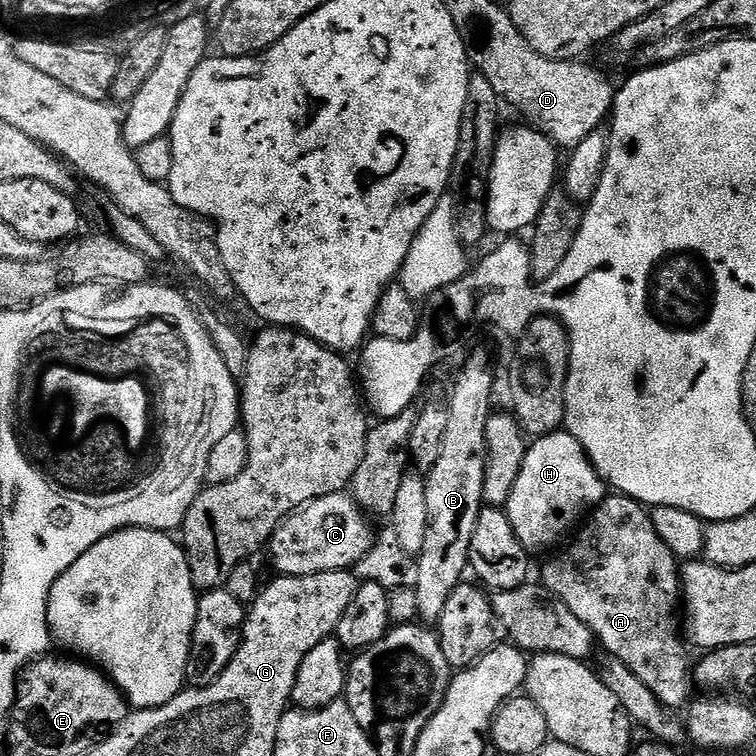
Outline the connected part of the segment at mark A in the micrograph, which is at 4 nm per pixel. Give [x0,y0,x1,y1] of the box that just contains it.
[544,495,690,709]

